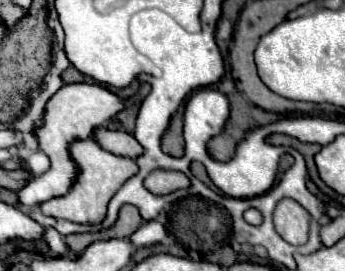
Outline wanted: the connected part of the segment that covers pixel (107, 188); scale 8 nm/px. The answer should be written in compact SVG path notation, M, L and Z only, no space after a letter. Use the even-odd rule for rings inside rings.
M85 139L85 141L73 143L71 155L73 155L75 163L79 165L79 175L77 175L77 181L73 183L69 195L45 201L39 207L45 215L51 215L55 219L67 219L67 221L83 223L83 225L97 225L105 219L111 197L119 191L119 187L129 177L133 177L139 171L139 167L137 167L135 159L119 157L119 155L105 151L95 139Z

